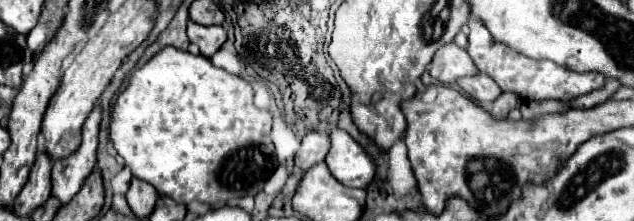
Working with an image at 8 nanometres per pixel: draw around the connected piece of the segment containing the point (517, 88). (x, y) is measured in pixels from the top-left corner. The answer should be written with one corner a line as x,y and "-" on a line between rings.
479,20
471,22
469,28
471,28
471,32
469,32
467,54
471,56
471,60
475,62
479,72
491,76
503,92
513,92
519,98
529,100
529,102
549,100
549,98
567,102
567,100
575,100
577,96
583,96
587,92
593,92
597,88
603,88
603,84
605,84
605,76
601,72
575,72
575,70
563,68
551,60
535,60
535,58
523,56
523,54
515,52
513,48
507,48
505,44
495,42
493,36
489,34
489,30

